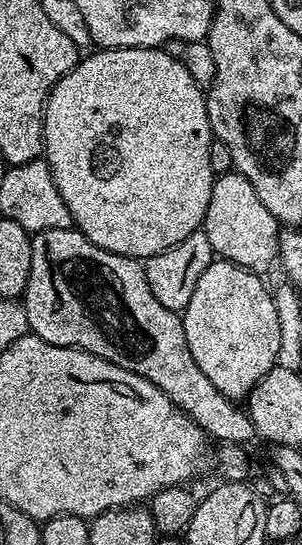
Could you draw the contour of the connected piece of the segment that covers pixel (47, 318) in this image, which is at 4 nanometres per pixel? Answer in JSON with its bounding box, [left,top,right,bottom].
[23,227,257,447]

